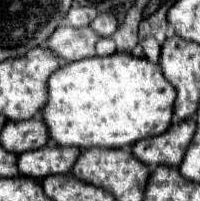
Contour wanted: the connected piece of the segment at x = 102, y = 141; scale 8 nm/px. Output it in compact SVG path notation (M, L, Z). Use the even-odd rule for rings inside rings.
M113 53L59 67L47 81L47 103L43 105L41 115L49 131L49 141L59 147L121 149L137 143L139 139L161 135L171 125L173 101L175 89L167 83L157 63L149 63L143 57L131 57L129 53Z

